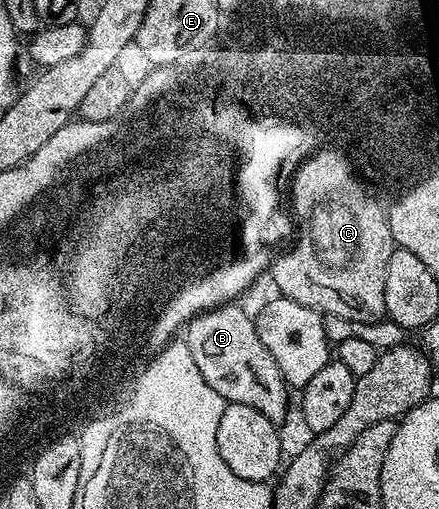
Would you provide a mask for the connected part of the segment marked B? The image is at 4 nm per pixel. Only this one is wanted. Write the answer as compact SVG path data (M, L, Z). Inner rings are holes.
M219 306L188 321L183 335L191 349L191 357L195 357L203 381L222 395L226 404L251 405L251 409L259 409L259 413L272 423L284 424L285 414L289 411L290 388L281 378L281 371L267 353L263 341L259 341L254 316L237 306Z

